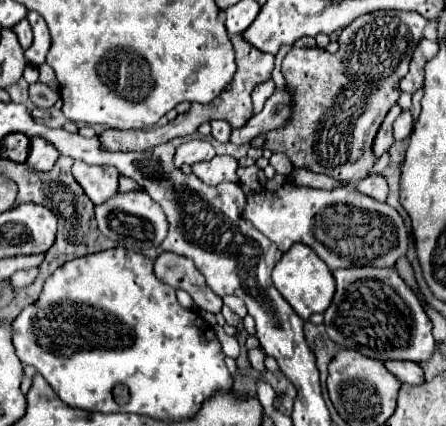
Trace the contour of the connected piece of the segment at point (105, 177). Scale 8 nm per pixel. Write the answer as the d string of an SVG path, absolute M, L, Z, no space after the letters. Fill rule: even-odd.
M75 161L71 173L95 205L107 201L117 193L119 171L115 167L99 167L99 165L87 165L83 161Z

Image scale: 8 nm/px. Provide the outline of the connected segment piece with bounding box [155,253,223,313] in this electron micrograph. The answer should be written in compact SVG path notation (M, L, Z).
M161 253L155 259L155 275L171 285L173 289L183 289L187 291L195 305L199 309L211 311L211 313L219 313L223 307L223 301L219 295L215 295L207 283L205 277L195 269L193 261L187 257L179 257L175 253Z

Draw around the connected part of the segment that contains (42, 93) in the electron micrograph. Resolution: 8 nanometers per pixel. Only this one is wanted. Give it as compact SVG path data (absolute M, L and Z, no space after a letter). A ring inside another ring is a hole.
M33 83L29 87L29 97L31 97L31 101L33 101L35 107L39 107L39 109L51 109L57 103L57 99L59 99L59 91L53 91L45 83Z

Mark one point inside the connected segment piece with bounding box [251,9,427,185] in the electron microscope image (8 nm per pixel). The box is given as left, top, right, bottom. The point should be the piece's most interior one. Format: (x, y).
(338, 110)

